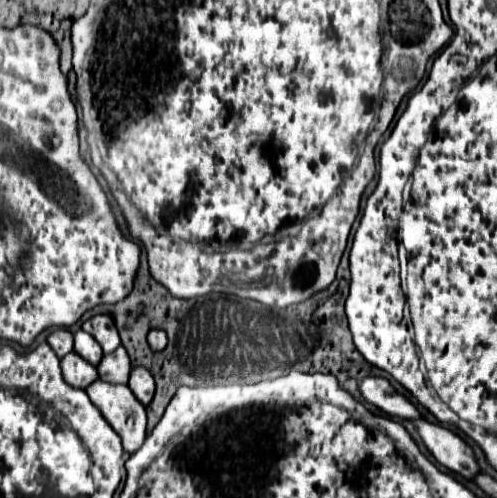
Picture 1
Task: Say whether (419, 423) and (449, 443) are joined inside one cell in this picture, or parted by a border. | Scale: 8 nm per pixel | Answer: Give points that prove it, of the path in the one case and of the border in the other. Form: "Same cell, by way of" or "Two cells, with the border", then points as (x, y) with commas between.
Same cell, by way of (435, 430)

